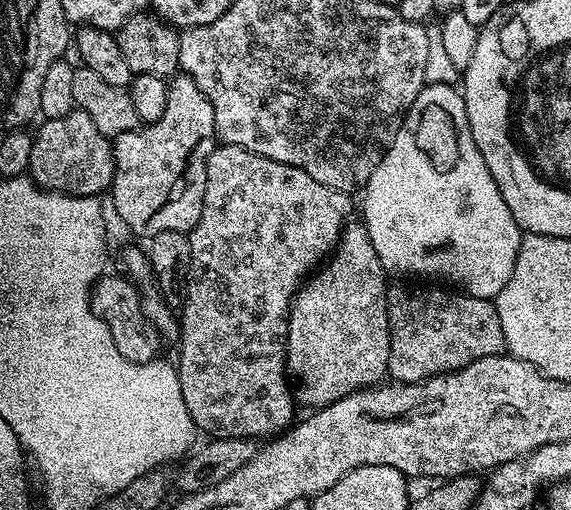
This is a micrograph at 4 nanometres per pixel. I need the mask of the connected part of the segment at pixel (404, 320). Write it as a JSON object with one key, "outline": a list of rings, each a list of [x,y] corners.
{"outline":[[[405,283],[409,285],[397,285],[388,290],[389,298],[387,299],[387,307],[389,308],[389,371],[388,376],[394,382],[413,385],[416,381],[425,381],[429,377],[440,377],[444,374],[467,367],[467,363],[471,363],[480,357],[495,357],[505,349],[505,340],[503,339],[503,327],[499,323],[499,315],[497,314],[496,304],[492,300],[484,301],[478,297],[472,297],[469,293],[454,291],[449,287],[433,287],[437,289],[416,289],[416,284]]]}

